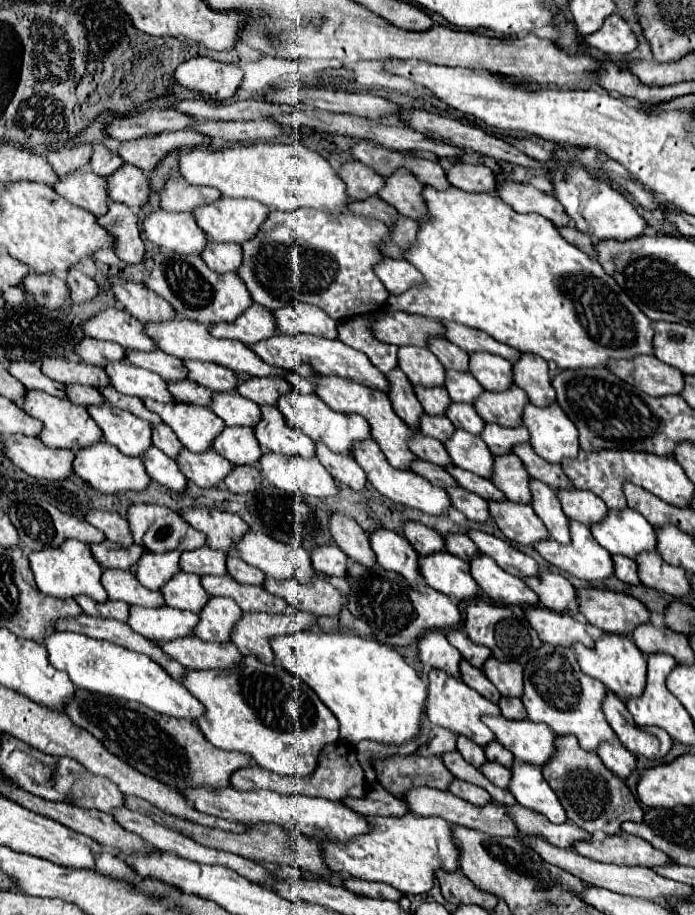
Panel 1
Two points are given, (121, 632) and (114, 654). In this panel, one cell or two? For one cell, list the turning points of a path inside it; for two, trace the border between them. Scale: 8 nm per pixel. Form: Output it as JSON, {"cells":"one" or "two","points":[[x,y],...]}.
{"cells":"two","points":[[80,633],[88,635],[93,639],[113,642],[115,645],[121,645],[121,647],[132,649],[137,651],[137,653],[144,653],[154,661]]}

